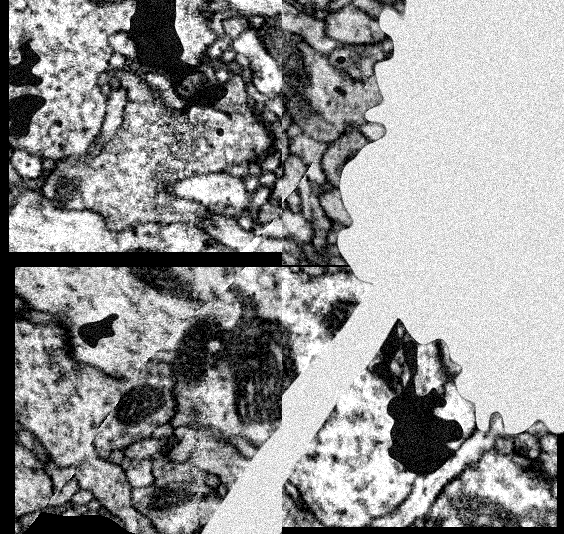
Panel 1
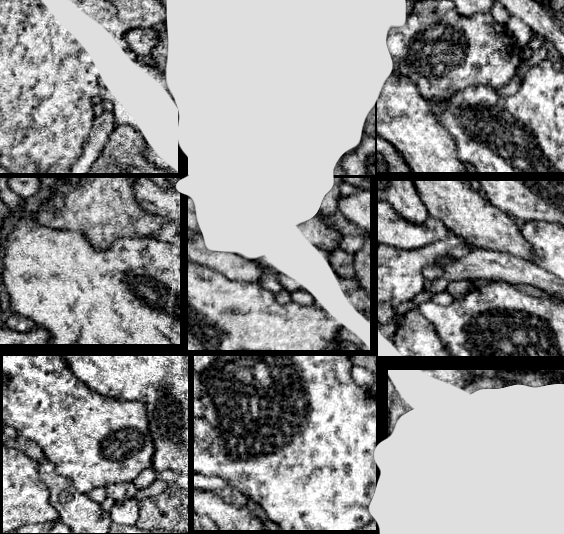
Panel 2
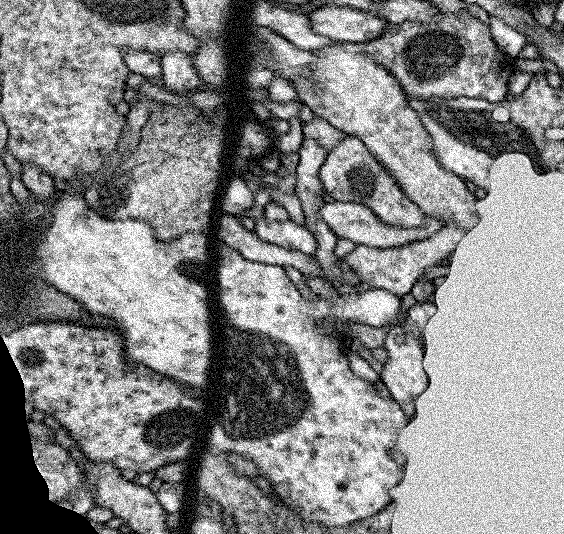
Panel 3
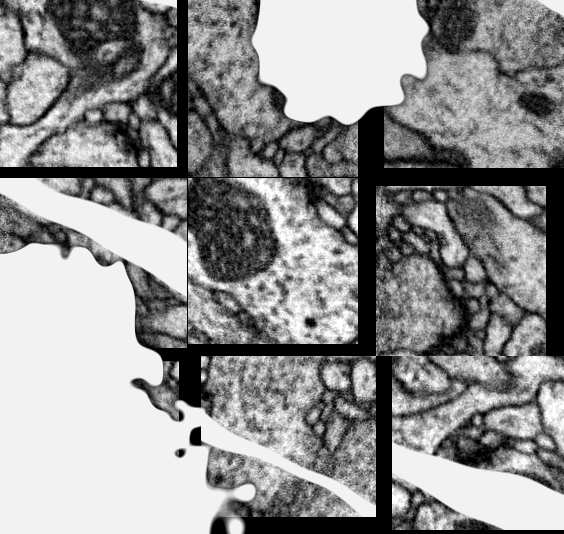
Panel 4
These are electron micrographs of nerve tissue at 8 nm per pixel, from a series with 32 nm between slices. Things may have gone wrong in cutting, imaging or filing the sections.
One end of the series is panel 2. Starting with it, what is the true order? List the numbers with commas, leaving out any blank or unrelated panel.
2, 1, 3, 4

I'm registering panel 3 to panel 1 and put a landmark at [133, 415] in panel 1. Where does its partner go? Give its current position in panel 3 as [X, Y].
[165, 438]

